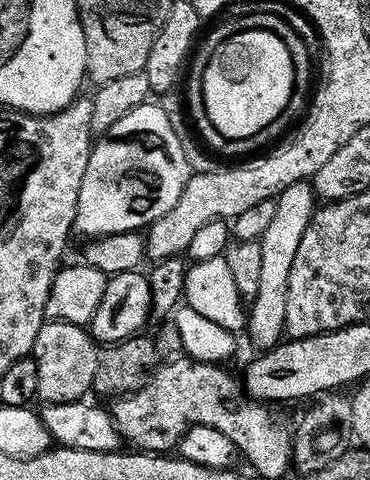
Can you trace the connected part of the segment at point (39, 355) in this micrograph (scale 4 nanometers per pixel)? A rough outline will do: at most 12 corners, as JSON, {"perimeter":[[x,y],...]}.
{"perimeter":[[49,321],[31,356],[37,396],[90,396],[101,355],[82,326]]}

